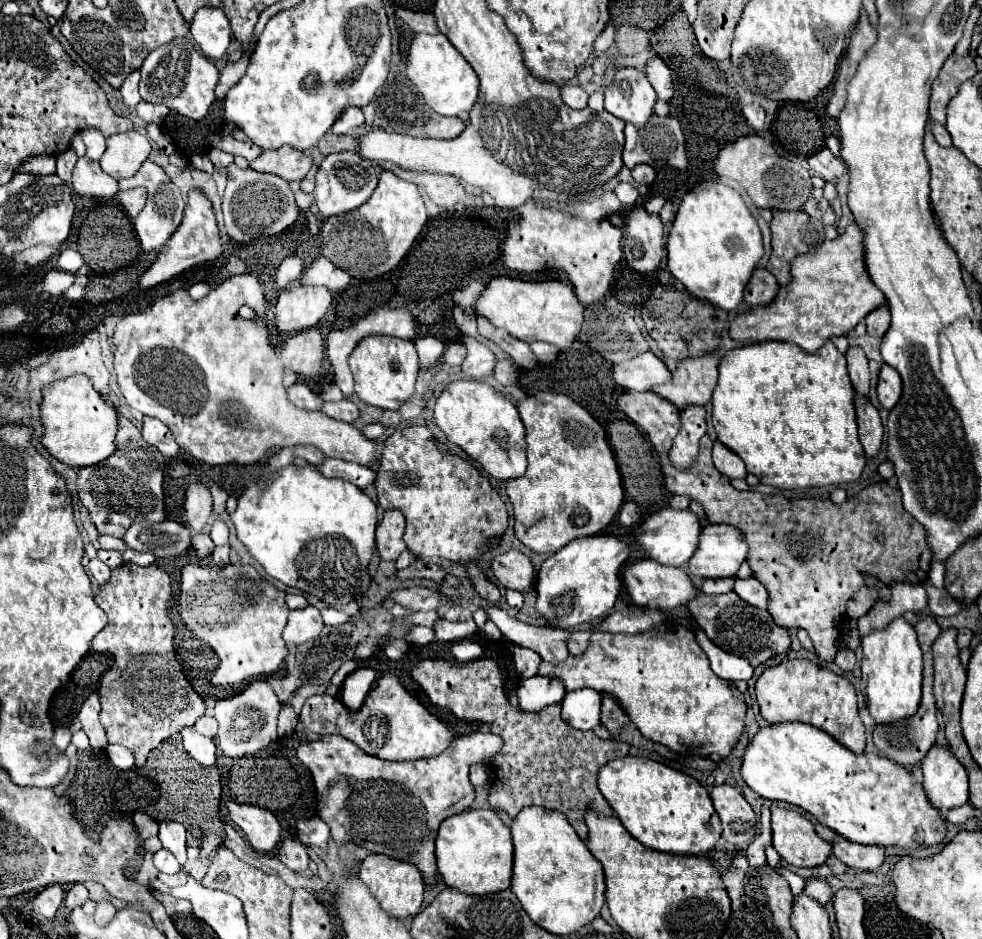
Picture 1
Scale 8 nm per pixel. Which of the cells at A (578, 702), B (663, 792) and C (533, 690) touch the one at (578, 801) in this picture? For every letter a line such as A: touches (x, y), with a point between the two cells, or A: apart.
A: touches (569, 724)
B: touches (598, 785)
C: touches (536, 711)

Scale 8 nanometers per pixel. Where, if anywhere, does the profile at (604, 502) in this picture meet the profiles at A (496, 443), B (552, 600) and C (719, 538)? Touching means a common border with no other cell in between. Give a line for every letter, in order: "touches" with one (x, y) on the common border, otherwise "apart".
A: touches (525, 444)
B: touches (576, 538)
C: apart

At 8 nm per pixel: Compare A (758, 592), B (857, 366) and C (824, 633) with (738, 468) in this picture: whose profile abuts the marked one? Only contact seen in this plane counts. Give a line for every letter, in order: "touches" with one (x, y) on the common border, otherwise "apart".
A: apart
B: apart
C: touches (714, 463)

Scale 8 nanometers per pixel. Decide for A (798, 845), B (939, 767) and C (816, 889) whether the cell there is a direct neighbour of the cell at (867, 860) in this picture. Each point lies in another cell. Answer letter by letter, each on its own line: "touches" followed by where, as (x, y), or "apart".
A: touches (823, 839)
B: apart
C: apart

